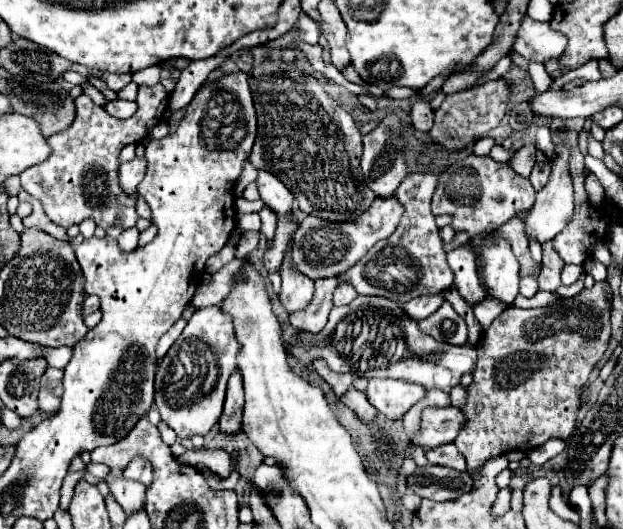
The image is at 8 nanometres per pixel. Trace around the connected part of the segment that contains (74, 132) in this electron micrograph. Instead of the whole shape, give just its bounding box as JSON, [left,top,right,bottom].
[20,84,168,238]

